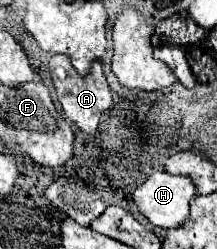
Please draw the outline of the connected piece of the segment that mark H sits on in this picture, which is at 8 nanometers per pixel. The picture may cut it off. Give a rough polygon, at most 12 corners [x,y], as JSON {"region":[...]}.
{"region":[[155,171],[133,201],[157,227],[181,227],[197,193],[187,175]]}

